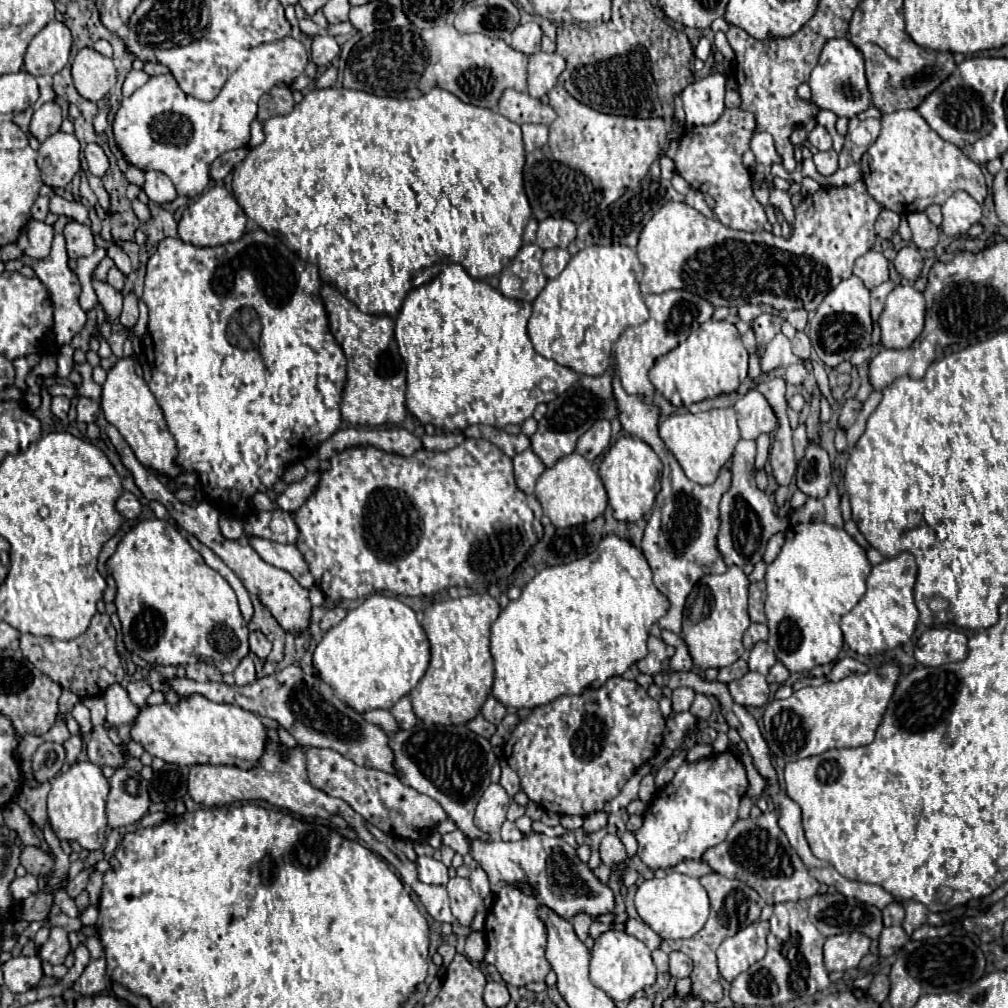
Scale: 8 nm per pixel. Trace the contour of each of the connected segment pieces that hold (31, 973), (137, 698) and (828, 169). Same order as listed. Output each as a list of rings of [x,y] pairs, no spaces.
[[[25,955],[11,957],[9,961],[1,963],[1,971],[3,971],[3,977],[5,977],[7,989],[13,991],[13,993],[29,991],[43,977],[41,959],[37,955],[33,955],[33,957],[25,957]]]
[[[129,681],[129,685],[127,685],[127,693],[129,693],[129,697],[131,697],[131,701],[135,703],[135,705],[145,705],[145,701],[147,701],[147,697],[151,695],[151,685],[147,683],[147,681]]]
[[[829,149],[825,153],[821,153],[821,151],[815,153],[813,161],[821,175],[833,175],[837,171],[837,151],[835,149]]]

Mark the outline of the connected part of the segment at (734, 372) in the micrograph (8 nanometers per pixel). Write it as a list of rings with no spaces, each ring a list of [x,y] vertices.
[[[707,321],[697,331],[693,331],[683,343],[679,343],[675,349],[671,349],[669,353],[661,355],[655,361],[655,365],[649,371],[649,381],[653,383],[655,391],[661,393],[671,405],[689,407],[689,405],[699,403],[703,399],[711,399],[711,397],[717,397],[723,393],[737,391],[737,387],[747,377],[747,361],[749,361],[749,353],[743,347],[743,341],[741,341],[737,327],[729,321]]]

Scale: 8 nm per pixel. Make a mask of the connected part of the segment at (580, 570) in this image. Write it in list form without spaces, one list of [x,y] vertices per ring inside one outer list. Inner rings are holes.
[[[607,535],[601,539],[601,543],[597,545],[597,549],[577,561],[565,563],[565,565],[555,565],[555,567],[547,567],[543,569],[537,577],[533,577],[521,591],[521,597],[511,601],[499,615],[499,619],[491,625],[491,655],[495,661],[495,683],[493,683],[493,697],[499,699],[503,705],[513,707],[513,709],[533,709],[539,705],[547,705],[551,701],[555,701],[561,695],[579,695],[585,687],[597,685],[597,683],[605,683],[609,677],[615,675],[623,675],[633,663],[637,663],[639,659],[643,659],[647,655],[647,639],[649,639],[649,629],[653,623],[657,623],[661,617],[667,615],[669,609],[669,601],[667,597],[657,591],[657,587],[653,585],[653,575],[651,575],[651,567],[643,555],[643,551],[639,547],[635,547],[631,541],[617,537],[617,535]]]

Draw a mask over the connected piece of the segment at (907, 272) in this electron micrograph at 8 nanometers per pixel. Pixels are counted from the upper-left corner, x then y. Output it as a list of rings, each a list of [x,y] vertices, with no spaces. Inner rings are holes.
[[[913,245],[903,247],[897,253],[897,257],[895,257],[895,269],[897,269],[897,273],[903,279],[915,281],[921,275],[921,269],[923,269],[923,255],[921,255],[921,251],[917,247],[913,247]]]

